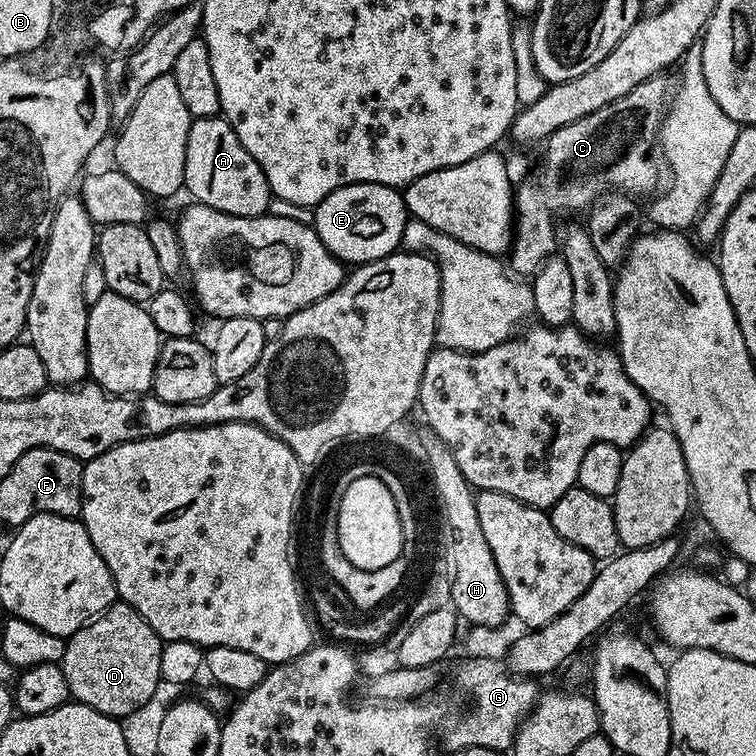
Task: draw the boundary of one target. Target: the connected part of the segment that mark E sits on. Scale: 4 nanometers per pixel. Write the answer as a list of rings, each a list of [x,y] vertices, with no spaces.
[[[347,184],[334,190],[314,209],[316,221],[314,227],[318,238],[345,265],[359,266],[369,264],[372,260],[381,260],[397,251],[402,242],[402,230],[410,219],[408,208],[404,205],[403,195],[397,189],[385,184]]]

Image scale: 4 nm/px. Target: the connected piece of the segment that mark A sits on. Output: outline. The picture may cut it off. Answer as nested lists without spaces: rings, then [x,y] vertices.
[[[220,116],[193,119],[186,142],[184,188],[195,203],[235,216],[263,216],[269,211],[268,200],[273,199],[266,174],[262,174],[238,134],[234,134],[227,120]]]

